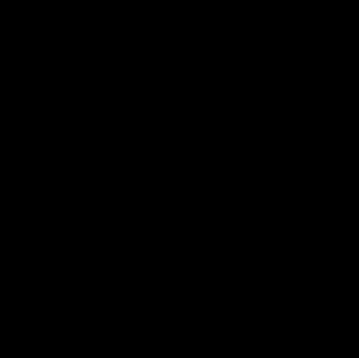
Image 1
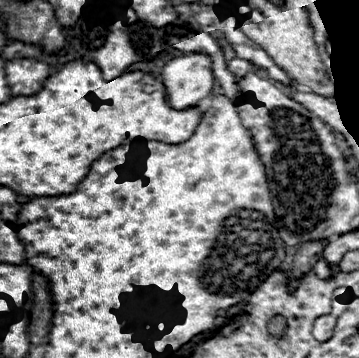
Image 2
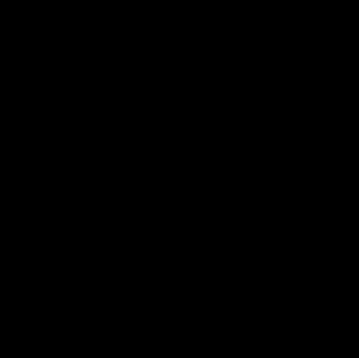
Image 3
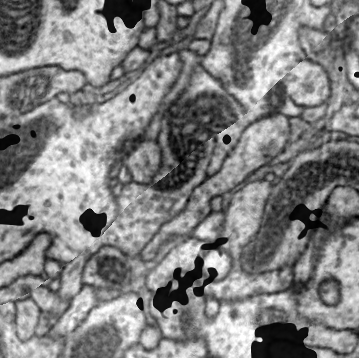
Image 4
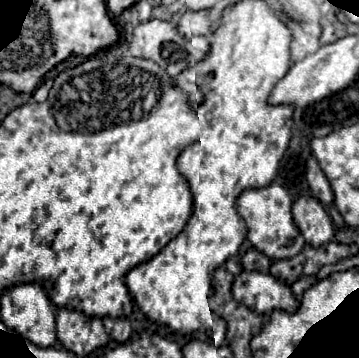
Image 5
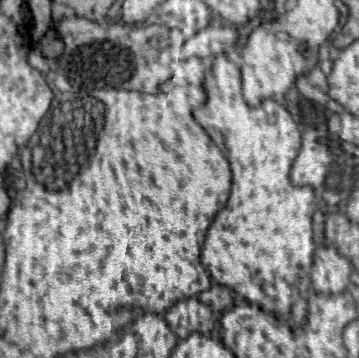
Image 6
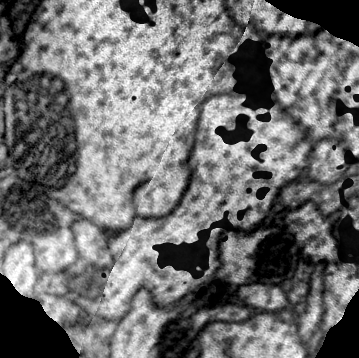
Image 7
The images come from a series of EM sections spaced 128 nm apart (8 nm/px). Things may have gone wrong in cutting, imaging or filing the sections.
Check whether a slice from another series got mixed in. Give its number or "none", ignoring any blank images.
4

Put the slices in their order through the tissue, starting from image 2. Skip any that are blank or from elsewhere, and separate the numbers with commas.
2, 6, 7, 5

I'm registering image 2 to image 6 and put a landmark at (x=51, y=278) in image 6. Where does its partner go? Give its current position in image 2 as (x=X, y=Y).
(x=103, y=332)

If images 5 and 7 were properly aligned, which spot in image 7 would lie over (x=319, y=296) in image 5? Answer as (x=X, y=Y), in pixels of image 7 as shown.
(x=337, y=270)

